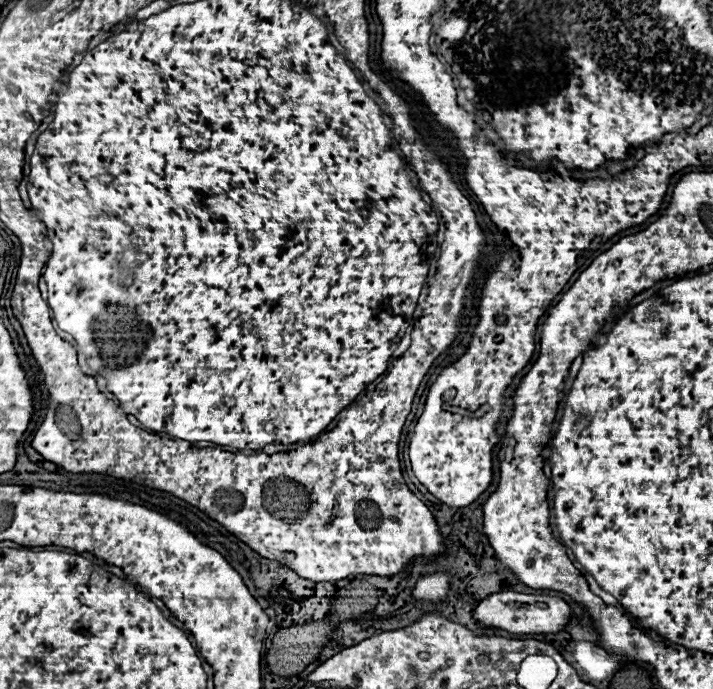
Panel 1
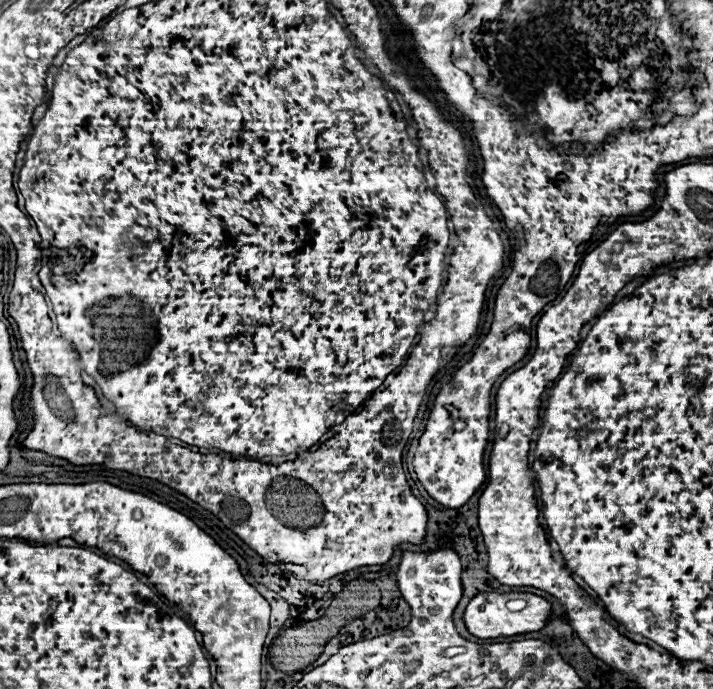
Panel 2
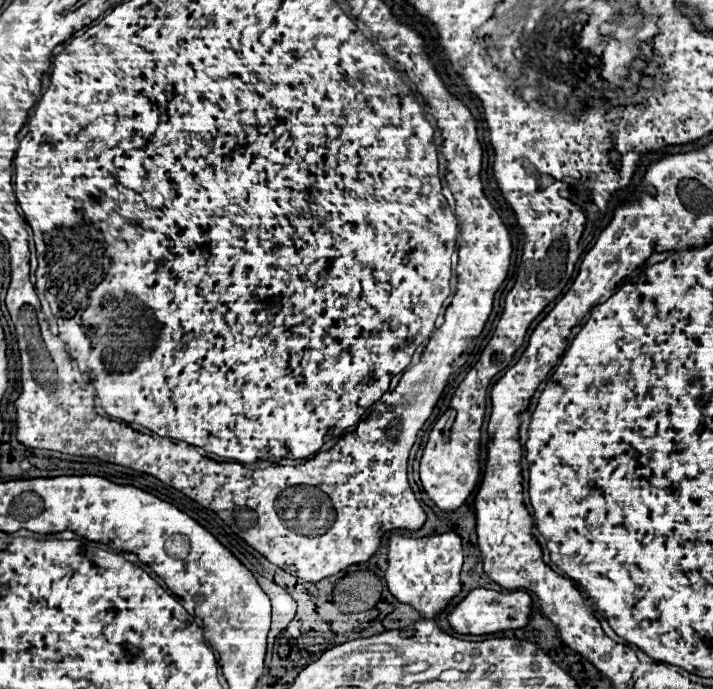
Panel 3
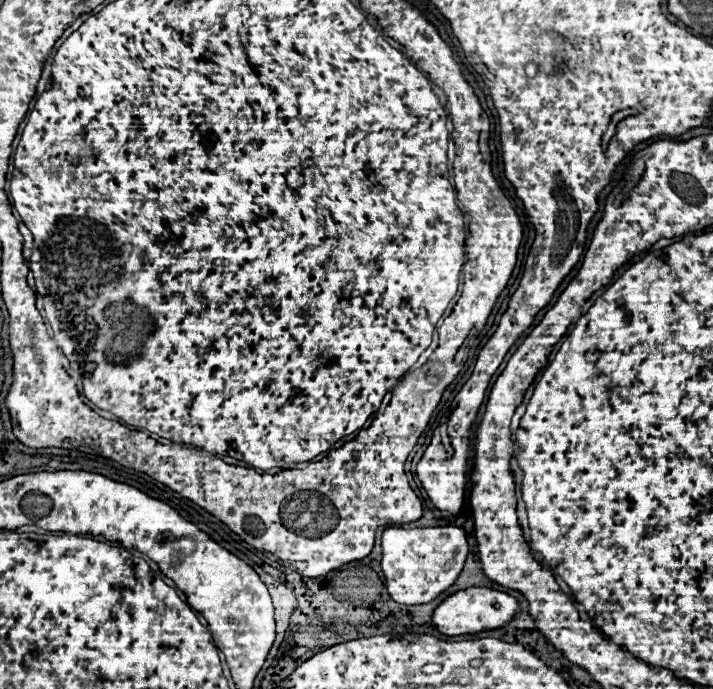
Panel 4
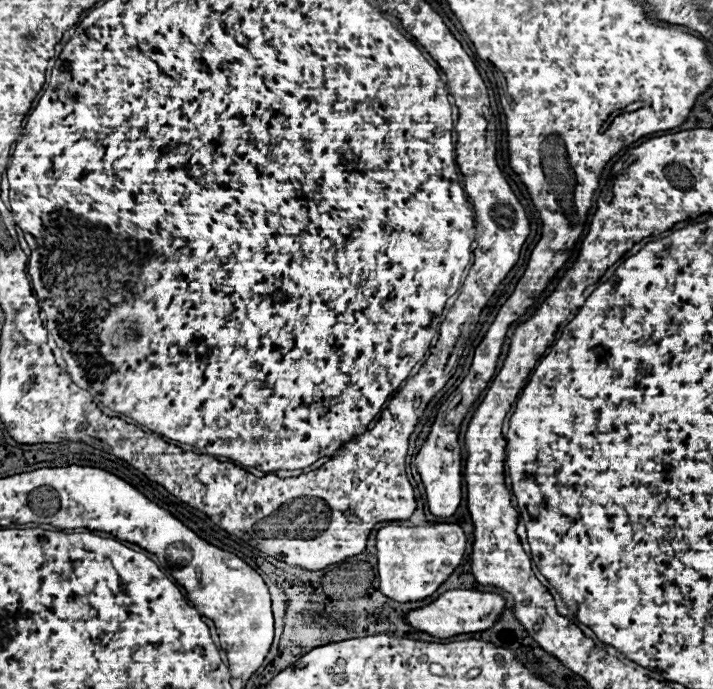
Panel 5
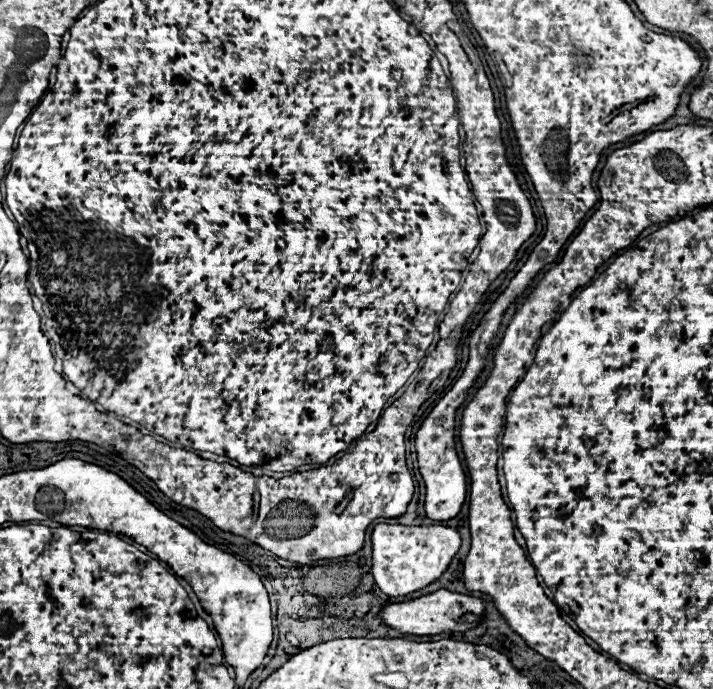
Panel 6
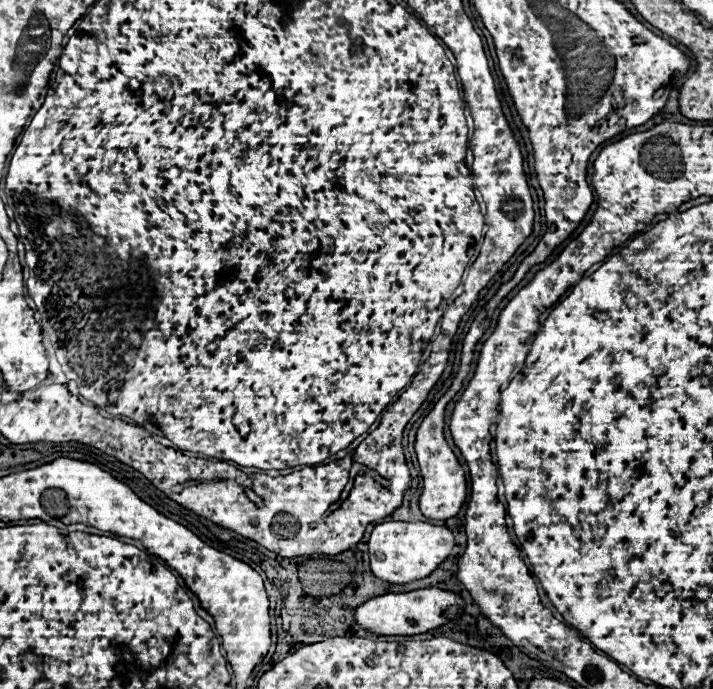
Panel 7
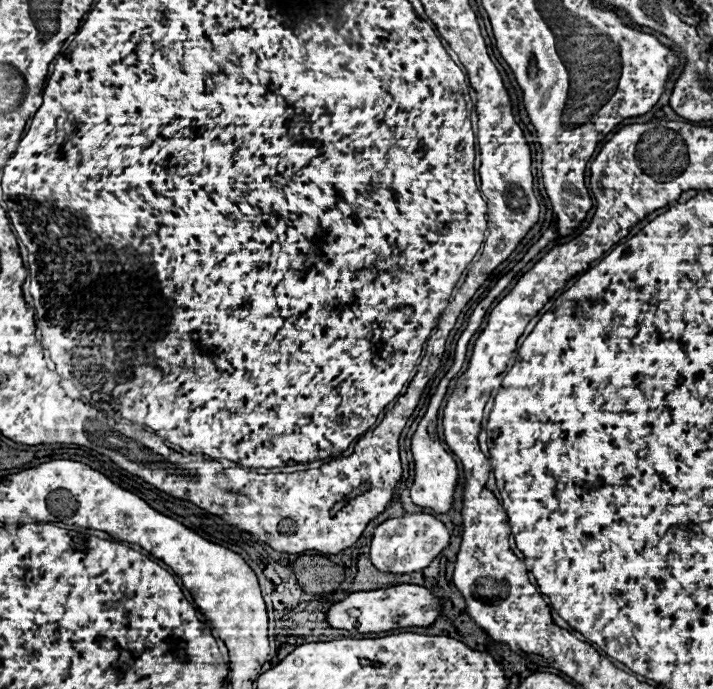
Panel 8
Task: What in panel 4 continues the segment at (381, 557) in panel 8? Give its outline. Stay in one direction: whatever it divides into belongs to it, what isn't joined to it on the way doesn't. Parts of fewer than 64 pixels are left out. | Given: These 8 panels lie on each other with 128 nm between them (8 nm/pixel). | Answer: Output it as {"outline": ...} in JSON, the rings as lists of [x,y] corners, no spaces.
{"outline":[[[438,526],[438,528],[388,528],[382,534],[382,572],[386,576],[388,594],[400,604],[428,604],[446,592],[462,572],[468,554],[466,532],[458,526]]]}

